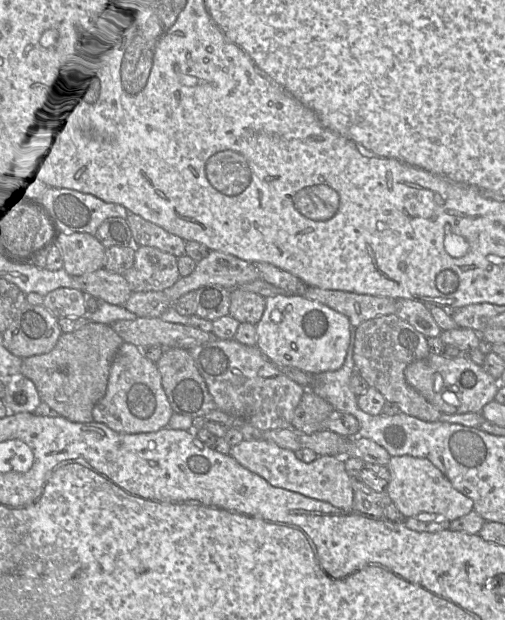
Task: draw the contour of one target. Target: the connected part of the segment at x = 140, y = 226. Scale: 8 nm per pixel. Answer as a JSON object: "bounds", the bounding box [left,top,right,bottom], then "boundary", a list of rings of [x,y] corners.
{"bounds":[126,212,185,258],"boundary":[[[129,212],[126,220],[132,234],[133,245],[155,247],[177,258],[185,255],[185,241],[179,236],[134,213]]]}

